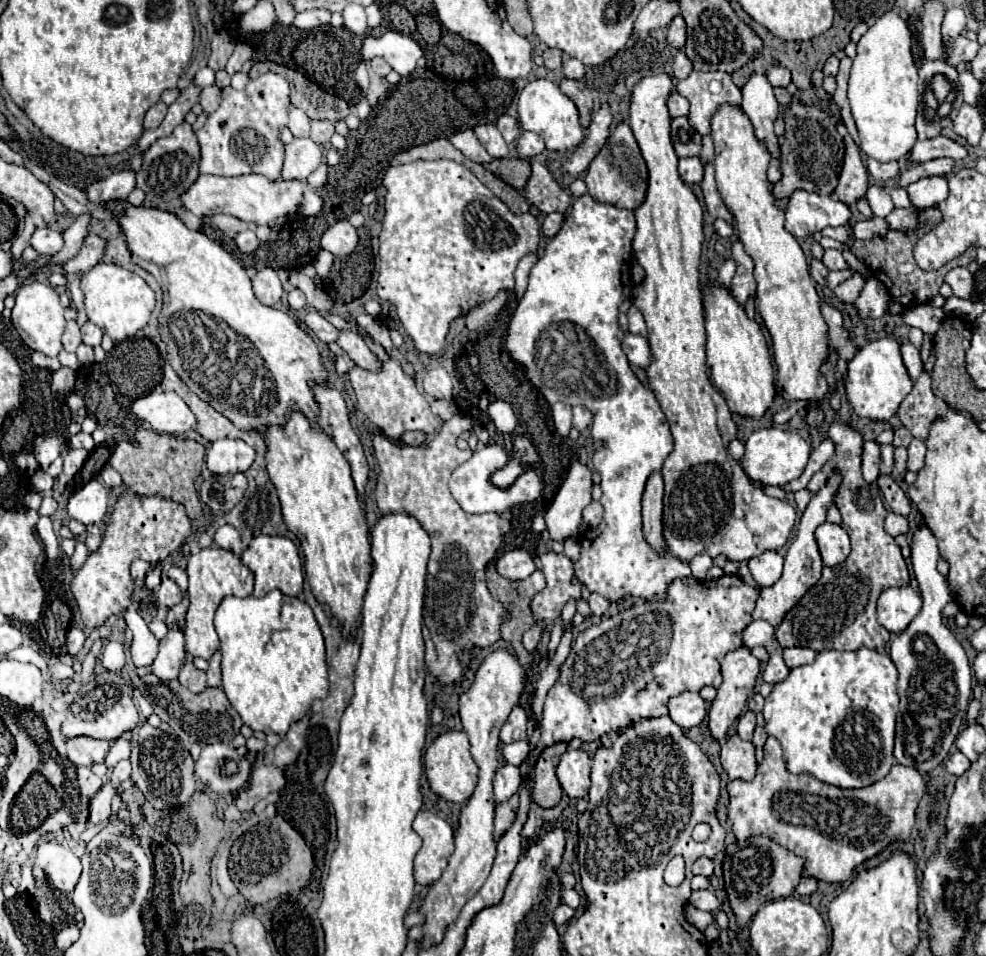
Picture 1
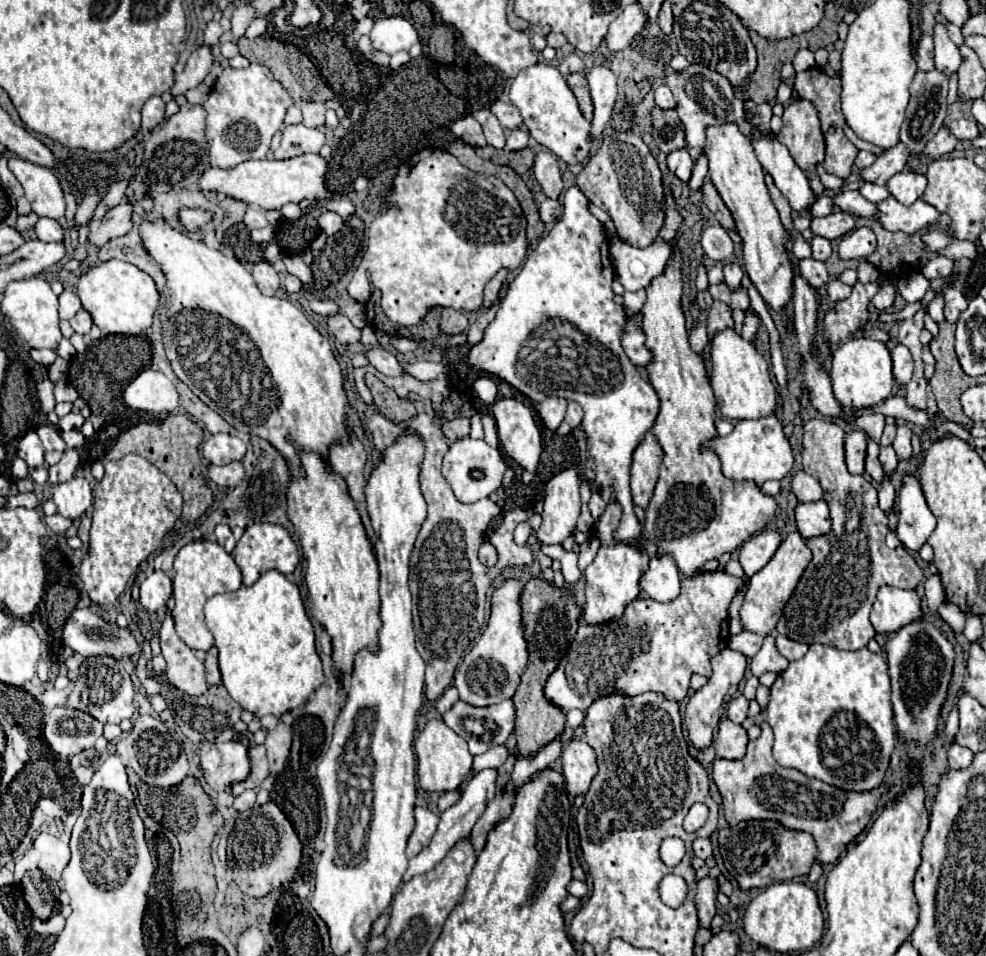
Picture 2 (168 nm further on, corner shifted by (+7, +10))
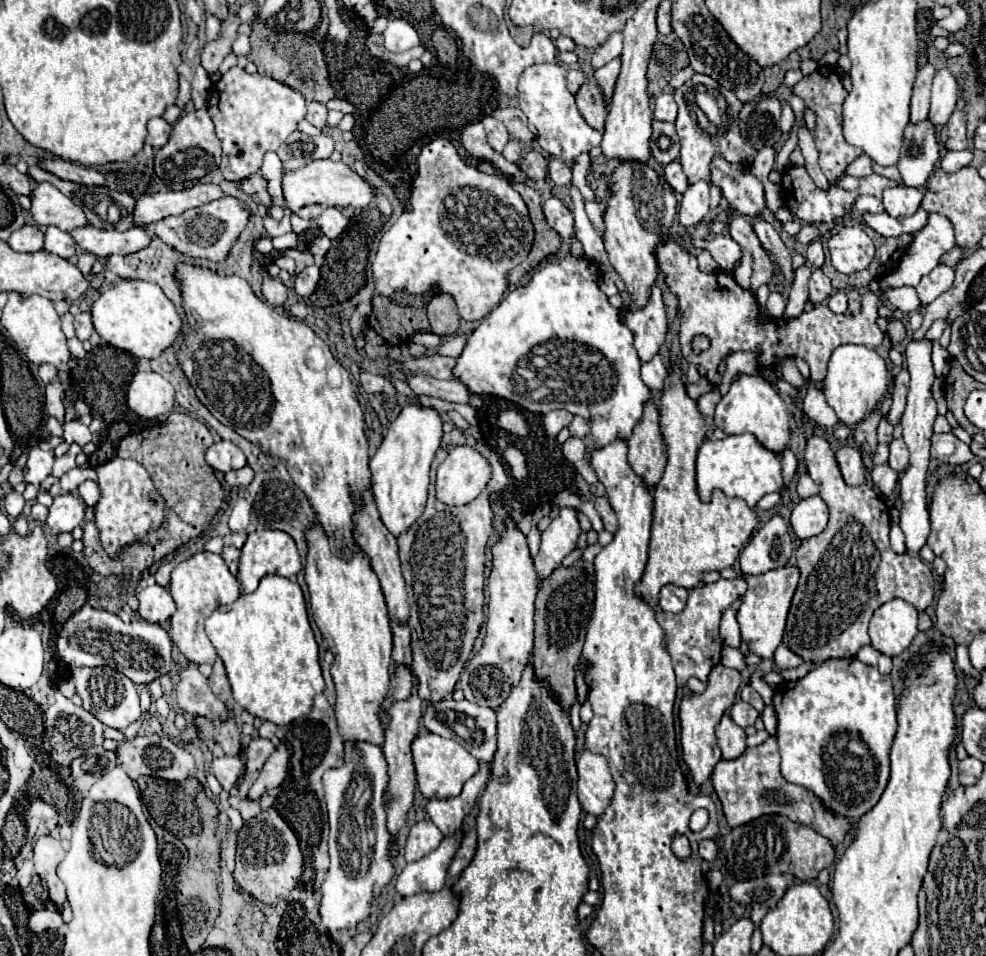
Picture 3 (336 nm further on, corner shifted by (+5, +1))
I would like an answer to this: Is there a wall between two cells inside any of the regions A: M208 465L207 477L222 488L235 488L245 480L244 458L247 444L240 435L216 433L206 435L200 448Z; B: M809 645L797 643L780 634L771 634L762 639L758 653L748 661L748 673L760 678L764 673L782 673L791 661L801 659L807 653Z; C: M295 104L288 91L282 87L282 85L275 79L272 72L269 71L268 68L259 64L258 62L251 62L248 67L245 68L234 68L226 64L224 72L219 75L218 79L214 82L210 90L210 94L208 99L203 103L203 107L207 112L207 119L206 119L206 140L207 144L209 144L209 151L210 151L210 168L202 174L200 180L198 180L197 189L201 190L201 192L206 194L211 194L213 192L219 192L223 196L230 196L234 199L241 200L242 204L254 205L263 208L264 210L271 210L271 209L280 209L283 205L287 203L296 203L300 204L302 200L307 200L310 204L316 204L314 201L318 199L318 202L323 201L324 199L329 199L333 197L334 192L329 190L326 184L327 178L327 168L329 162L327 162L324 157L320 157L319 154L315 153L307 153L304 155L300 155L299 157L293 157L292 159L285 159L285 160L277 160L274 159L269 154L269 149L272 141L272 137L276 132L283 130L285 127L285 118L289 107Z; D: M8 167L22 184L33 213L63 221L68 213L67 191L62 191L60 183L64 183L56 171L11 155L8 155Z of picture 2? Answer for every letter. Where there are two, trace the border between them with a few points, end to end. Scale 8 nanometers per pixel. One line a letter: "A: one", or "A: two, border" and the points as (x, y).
A: two, border (243, 460), (232, 460), (220, 465), (209, 464)
B: two, border (774, 635), (777, 650), (789, 662)
C: two, border (270, 156), (245, 160), (231, 168), (210, 166)
D: one

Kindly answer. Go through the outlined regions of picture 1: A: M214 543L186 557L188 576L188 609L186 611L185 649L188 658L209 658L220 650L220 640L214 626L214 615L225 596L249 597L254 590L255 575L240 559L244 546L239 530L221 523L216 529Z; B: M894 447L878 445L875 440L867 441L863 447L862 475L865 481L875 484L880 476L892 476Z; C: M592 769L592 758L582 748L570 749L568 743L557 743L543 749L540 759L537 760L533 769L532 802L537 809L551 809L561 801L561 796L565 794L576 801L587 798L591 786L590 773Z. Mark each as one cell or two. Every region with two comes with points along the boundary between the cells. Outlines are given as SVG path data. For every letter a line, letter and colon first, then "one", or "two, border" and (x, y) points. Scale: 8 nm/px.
A: two, border (213, 544), (231, 550), (239, 556)
B: two, border (880, 446), (880, 461), (880, 475)
C: two, border (568, 748), (560, 755), (555, 767), (555, 774), (560, 788), (564, 792)

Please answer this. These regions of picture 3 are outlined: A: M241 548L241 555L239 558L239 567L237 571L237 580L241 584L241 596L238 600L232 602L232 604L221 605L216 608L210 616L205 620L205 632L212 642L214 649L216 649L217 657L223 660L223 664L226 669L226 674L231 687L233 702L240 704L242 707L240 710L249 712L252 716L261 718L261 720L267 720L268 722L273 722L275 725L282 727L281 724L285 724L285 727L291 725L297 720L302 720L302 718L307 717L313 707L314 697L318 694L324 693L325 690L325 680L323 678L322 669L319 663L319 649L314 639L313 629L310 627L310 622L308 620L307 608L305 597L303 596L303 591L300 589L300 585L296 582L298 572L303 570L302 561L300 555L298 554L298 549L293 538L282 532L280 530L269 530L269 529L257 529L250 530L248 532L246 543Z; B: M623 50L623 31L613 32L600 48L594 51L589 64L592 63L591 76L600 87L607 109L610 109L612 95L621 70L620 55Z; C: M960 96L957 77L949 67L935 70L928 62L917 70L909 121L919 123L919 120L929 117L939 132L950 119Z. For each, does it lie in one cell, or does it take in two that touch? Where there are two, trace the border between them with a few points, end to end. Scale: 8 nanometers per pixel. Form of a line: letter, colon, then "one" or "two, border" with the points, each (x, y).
A: two, border (294, 579), (276, 573), (269, 573), (258, 583), (254, 591), (241, 593)
B: two, border (619, 59), (617, 57), (611, 59), (592, 70)
C: two, border (936, 70), (931, 83), (928, 116)

